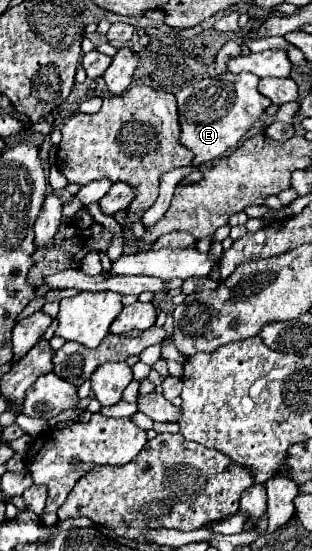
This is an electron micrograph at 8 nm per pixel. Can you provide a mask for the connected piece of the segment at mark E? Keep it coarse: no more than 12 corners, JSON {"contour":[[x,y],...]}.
{"contour":[[255,74],[179,90],[193,166],[223,158],[271,100]]}

